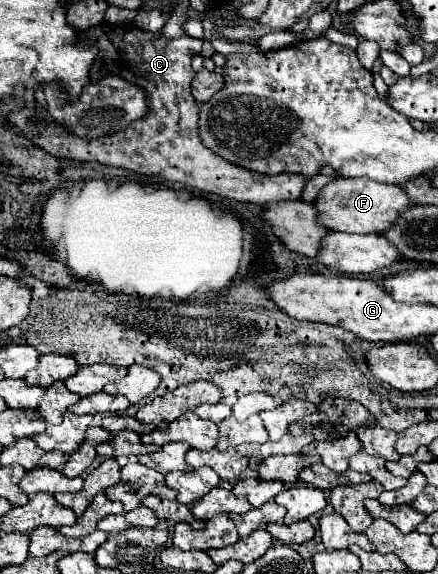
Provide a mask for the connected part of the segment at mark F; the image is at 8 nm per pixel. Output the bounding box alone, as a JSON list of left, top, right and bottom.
[314,178,414,234]

